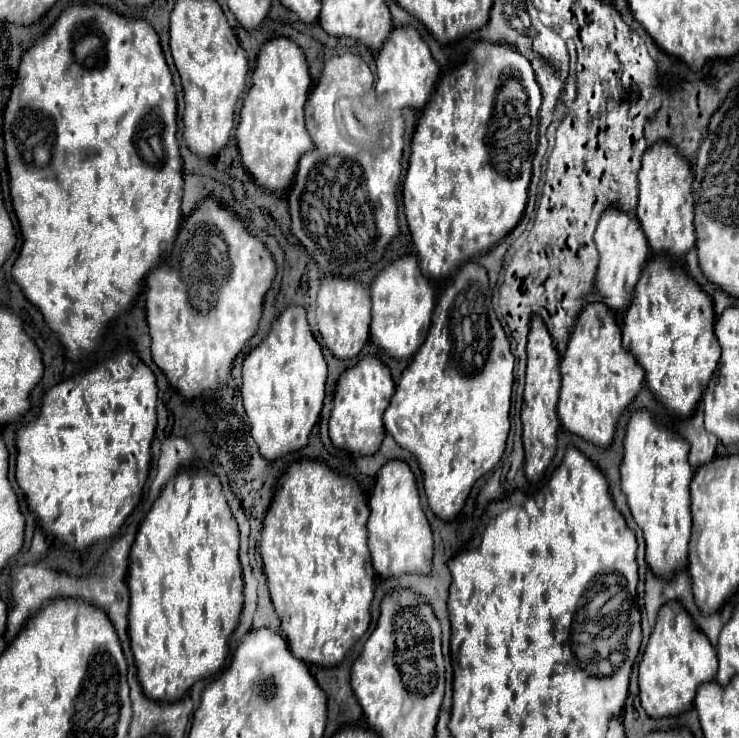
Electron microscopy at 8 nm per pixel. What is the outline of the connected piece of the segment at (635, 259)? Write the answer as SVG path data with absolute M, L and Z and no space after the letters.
M608 206L602 212L594 240L596 240L598 252L600 252L600 264L598 264L594 288L602 296L602 300L606 302L608 308L624 310L626 304L630 304L630 294L640 276L640 270L648 260L648 254L650 254L648 240L642 232L638 220L630 214L626 214L624 210L620 210L618 206Z

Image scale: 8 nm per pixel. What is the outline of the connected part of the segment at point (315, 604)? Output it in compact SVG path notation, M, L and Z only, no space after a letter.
M300 460L278 478L272 504L262 522L260 556L274 610L292 654L308 664L336 666L352 644L368 630L370 602L374 598L374 568L366 544L370 506L358 482L334 472L322 460Z

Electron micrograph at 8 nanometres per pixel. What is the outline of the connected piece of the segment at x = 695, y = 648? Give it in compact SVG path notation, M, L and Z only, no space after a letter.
M674 600L658 610L656 624L648 638L642 662L638 666L640 704L648 716L674 716L692 706L696 688L702 682L714 680L714 668L718 668L716 652L706 634L698 630L682 602Z

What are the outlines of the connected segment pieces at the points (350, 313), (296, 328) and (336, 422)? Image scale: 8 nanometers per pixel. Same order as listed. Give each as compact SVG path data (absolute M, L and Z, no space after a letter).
M326 276L322 278L318 292L318 308L316 308L318 330L326 348L340 360L348 360L358 356L362 346L368 342L368 324L370 324L370 290L356 282L354 278L344 276Z
M288 306L270 326L268 336L246 356L242 364L242 400L250 420L250 434L266 460L276 460L288 452L300 450L308 444L312 426L318 422L326 384L326 360L320 344L310 332L306 310L302 306Z
M370 354L364 356L356 366L340 374L336 392L334 392L334 410L330 416L330 440L334 446L356 452L356 454L374 454L384 438L382 414L388 408L388 402L394 394L394 380L386 364Z

